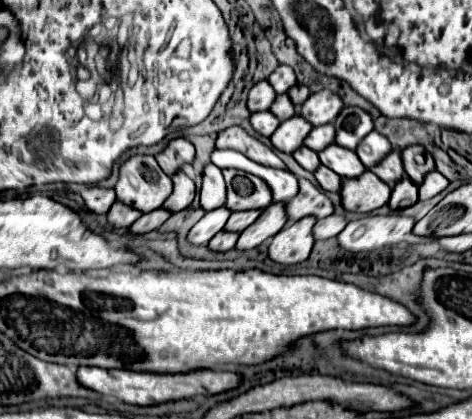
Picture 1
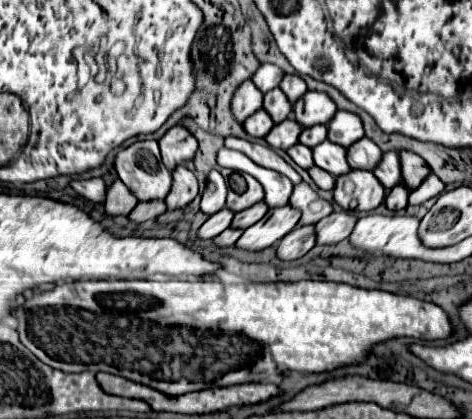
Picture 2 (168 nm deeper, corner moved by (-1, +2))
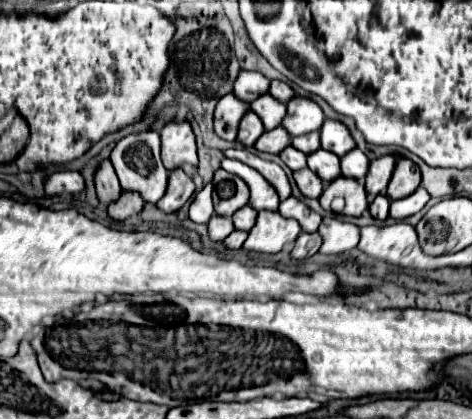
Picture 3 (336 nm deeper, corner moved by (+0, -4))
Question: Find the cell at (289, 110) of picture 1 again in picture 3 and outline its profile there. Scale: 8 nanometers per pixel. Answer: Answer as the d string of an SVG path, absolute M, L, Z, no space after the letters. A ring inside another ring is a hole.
M263 94L255 102L251 102L249 106L261 118L265 130L273 130L273 128L281 126L283 116L287 114L287 106L279 100L275 100L271 94Z

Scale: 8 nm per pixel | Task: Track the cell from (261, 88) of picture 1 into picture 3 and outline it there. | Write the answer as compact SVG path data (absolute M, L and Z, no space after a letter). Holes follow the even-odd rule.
M233 92L223 96L215 108L215 132L219 138L233 142L237 138L239 122L247 114L249 104L237 98Z

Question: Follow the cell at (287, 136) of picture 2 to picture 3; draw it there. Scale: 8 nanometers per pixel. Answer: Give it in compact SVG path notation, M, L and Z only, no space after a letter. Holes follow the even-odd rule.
M277 126L271 132L265 132L259 142L255 142L255 148L259 152L271 152L271 154L279 154L285 150L285 146L291 144L291 136L283 126Z

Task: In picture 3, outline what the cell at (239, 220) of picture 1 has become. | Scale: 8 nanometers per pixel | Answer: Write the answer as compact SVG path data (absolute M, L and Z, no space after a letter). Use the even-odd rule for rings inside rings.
M245 206L245 208L241 208L241 210L237 210L233 214L233 226L235 226L235 230L249 232L255 226L255 220L257 220L257 210L251 208L251 206Z

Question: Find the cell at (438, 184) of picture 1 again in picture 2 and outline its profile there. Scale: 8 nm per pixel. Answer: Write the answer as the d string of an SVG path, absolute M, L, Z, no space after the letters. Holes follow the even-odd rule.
M430 174L416 190L410 192L408 204L410 204L410 206L418 206L418 204L422 204L422 202L426 202L426 200L438 196L442 190L444 190L444 184L442 184L440 180L436 180L434 174Z

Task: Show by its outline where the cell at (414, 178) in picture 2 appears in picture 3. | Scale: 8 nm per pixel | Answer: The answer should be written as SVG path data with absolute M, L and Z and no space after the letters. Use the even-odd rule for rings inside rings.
M399 158L393 178L387 186L387 196L391 200L399 200L403 196L413 194L421 184L421 170L415 162L407 160L407 158Z

